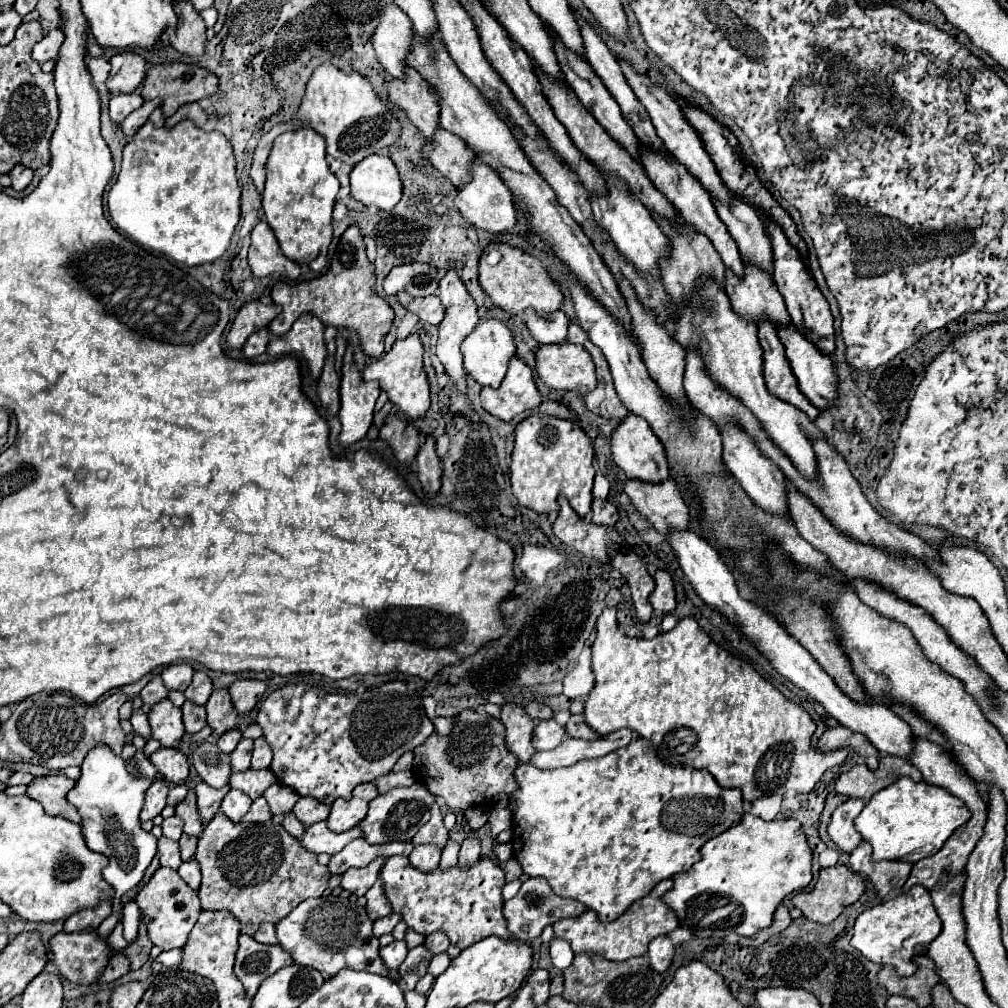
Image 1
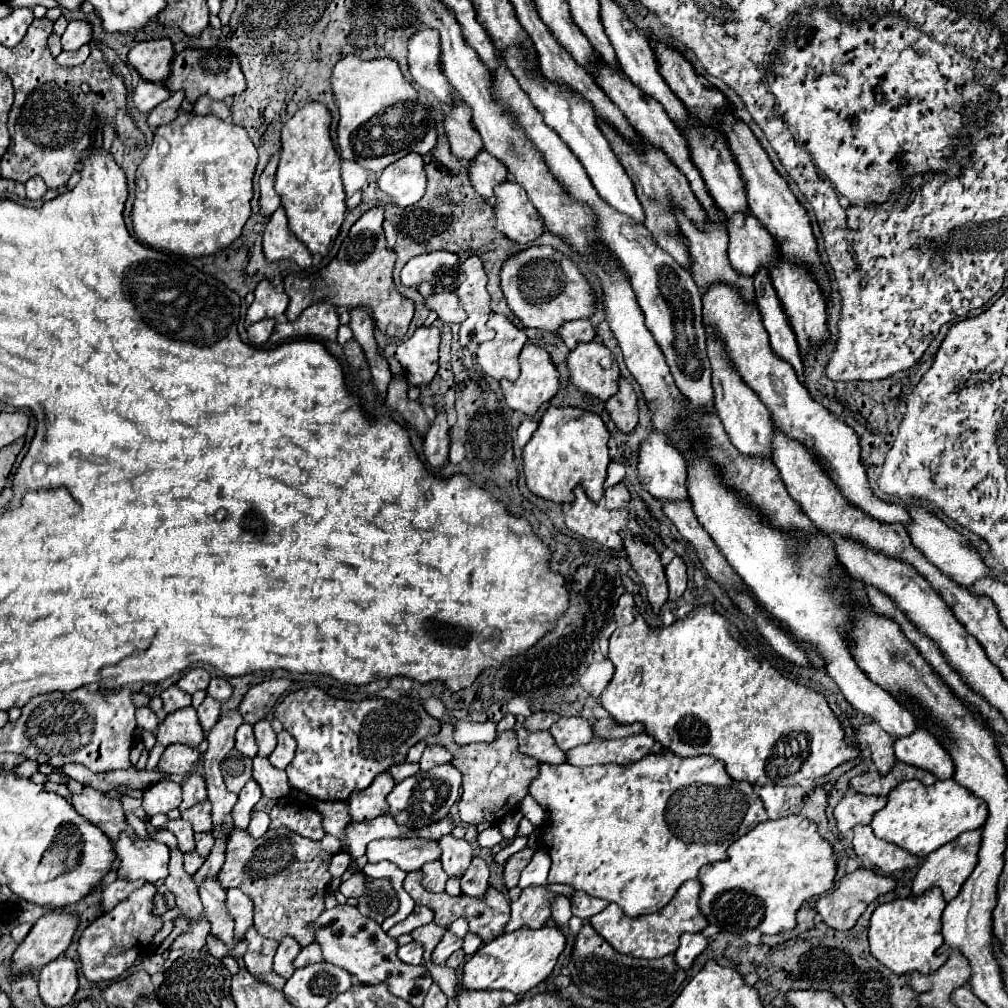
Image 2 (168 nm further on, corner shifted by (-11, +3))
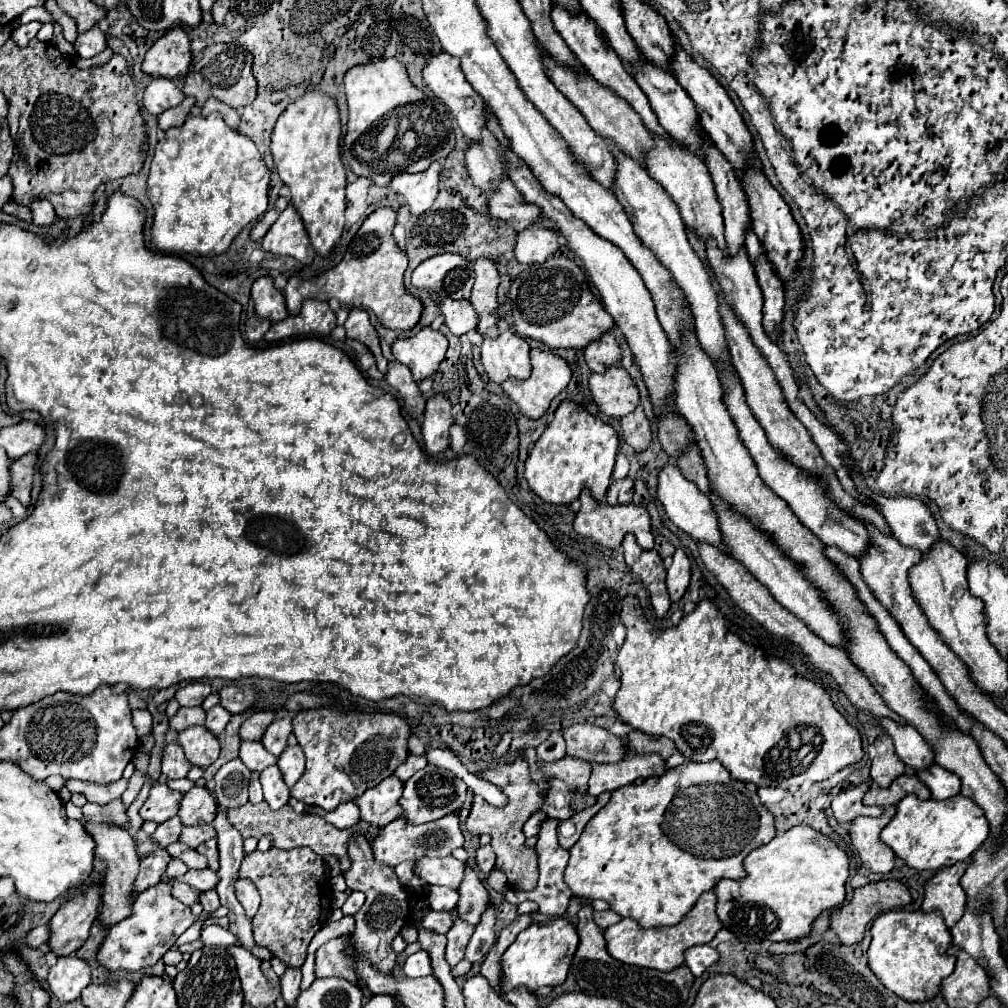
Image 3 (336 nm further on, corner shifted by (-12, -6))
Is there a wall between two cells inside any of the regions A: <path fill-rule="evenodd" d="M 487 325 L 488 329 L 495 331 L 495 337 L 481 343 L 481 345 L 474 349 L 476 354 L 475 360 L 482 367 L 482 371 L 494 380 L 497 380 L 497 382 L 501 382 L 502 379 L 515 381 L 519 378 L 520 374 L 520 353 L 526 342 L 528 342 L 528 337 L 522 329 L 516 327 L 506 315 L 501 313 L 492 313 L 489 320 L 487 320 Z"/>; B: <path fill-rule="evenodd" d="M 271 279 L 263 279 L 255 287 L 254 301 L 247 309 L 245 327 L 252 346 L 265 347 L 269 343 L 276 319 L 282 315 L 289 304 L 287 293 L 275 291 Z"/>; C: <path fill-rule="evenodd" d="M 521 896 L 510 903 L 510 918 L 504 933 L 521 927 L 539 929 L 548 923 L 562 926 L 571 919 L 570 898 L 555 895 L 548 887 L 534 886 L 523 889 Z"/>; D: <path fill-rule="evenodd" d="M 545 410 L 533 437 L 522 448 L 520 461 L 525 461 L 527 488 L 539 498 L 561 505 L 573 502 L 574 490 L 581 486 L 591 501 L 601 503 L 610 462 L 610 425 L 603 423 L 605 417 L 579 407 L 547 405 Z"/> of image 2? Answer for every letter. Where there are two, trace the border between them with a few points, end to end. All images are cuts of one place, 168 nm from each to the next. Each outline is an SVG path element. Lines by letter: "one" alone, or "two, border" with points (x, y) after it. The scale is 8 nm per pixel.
A: one
B: two, border (274, 318), (261, 319), (253, 322), (247, 328)
C: two, border (555, 895), (549, 901), (551, 922)
D: one

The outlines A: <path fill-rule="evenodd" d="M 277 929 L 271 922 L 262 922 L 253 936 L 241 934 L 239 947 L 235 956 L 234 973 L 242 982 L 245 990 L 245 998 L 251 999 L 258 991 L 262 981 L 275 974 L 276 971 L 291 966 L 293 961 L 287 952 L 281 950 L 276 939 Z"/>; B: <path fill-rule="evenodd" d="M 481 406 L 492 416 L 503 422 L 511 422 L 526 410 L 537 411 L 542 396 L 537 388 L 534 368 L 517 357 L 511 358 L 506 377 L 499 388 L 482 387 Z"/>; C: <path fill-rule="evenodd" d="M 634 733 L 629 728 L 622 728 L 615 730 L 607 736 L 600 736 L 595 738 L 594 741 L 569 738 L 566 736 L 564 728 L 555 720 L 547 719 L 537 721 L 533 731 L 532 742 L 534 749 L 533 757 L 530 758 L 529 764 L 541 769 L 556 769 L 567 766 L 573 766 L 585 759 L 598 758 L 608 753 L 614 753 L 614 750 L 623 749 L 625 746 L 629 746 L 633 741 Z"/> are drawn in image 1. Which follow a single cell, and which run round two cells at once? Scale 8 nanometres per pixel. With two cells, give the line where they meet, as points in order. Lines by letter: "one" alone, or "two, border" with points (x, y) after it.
A: two, border (253, 936), (258, 942), (277, 945)
B: one
C: two, border (566, 736), (551, 749), (537, 750)

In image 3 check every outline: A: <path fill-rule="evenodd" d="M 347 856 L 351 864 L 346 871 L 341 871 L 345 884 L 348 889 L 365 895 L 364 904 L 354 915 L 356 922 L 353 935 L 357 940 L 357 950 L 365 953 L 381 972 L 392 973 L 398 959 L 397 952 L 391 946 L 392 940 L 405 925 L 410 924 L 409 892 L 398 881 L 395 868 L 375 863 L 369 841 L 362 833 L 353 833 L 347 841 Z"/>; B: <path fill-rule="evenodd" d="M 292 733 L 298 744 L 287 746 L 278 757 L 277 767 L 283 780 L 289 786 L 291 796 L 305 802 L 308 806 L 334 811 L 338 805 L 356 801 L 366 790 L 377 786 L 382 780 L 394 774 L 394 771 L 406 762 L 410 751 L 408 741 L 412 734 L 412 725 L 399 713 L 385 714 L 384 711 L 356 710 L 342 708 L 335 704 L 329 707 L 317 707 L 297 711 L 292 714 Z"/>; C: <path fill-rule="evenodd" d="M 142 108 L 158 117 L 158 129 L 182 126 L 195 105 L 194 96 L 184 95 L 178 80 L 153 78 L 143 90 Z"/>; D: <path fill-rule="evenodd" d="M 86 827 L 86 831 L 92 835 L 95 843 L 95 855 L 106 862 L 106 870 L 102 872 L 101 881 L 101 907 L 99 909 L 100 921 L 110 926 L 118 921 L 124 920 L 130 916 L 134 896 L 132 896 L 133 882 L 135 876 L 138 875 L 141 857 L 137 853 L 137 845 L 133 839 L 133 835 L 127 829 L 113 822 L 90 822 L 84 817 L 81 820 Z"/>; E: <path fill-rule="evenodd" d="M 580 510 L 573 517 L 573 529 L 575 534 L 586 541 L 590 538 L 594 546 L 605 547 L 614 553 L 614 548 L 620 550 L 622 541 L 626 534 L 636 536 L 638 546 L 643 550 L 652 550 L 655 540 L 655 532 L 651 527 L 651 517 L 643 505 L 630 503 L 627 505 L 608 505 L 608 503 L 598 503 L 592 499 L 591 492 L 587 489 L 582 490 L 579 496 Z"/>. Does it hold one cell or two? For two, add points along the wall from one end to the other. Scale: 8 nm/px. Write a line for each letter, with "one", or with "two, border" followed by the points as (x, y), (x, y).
A: one
B: two, border (298, 743), (304, 754), (304, 768), (301, 775), (289, 787)
C: two, border (185, 95), (177, 105), (165, 109), (157, 116)
D: one
E: one

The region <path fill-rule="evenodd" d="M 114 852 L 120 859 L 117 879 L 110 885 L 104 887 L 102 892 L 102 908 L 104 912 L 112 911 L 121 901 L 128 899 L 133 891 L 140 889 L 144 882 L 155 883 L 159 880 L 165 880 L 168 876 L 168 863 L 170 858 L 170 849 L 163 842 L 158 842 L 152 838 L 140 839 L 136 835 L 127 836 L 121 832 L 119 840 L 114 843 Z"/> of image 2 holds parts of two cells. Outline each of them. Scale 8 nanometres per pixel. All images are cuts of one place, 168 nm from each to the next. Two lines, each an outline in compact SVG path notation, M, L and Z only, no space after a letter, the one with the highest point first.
M121 832L119 840L114 843L114 852L120 859L116 871L118 877L155 883L168 876L170 849L163 842L152 838L140 839L136 835L127 836Z
M118 877L111 883L104 887L102 892L102 908L104 912L112 911L121 901L128 899L133 891L140 889L144 885L144 880L138 879L130 881L122 877Z

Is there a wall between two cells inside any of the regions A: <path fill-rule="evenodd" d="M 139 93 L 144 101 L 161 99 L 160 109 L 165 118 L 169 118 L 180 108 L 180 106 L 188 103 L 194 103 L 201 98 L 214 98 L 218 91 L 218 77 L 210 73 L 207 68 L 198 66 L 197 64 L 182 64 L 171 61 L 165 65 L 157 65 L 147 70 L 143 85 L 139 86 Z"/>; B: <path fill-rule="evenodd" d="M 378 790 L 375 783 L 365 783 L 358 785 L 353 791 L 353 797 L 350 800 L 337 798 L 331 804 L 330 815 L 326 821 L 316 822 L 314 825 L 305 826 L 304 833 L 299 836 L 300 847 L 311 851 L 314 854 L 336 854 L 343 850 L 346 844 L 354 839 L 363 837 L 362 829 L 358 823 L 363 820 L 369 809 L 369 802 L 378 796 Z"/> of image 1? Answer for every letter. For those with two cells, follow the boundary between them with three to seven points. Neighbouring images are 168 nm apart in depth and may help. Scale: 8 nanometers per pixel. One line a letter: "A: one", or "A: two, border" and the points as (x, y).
A: one
B: two, border (325, 821), (329, 829), (337, 832), (357, 826)

